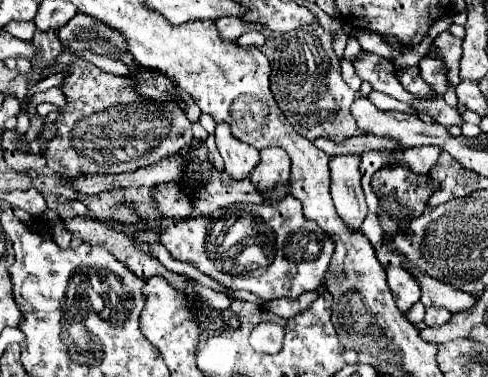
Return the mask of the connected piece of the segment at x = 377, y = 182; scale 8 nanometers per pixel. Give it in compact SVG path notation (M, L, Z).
M391 164L377 170L371 178L373 192L381 200L381 196L393 196L397 204L405 204L413 212L413 218L419 218L429 202L429 196L435 192L437 184L433 184L431 176L417 176L409 172L405 164Z

